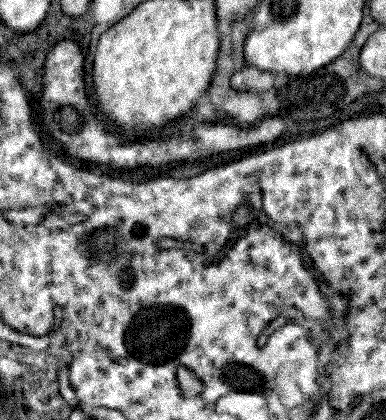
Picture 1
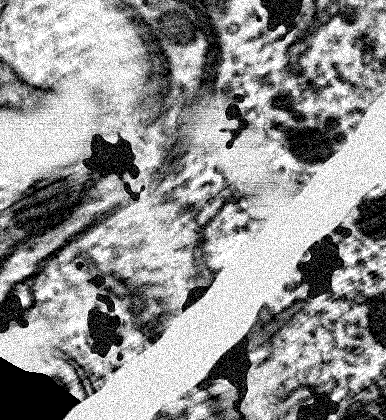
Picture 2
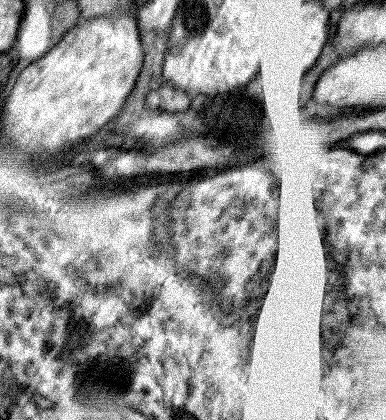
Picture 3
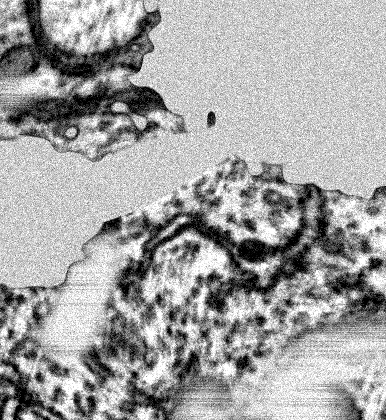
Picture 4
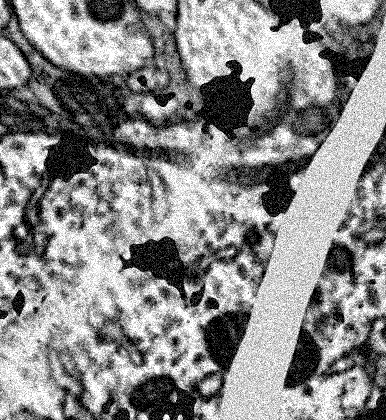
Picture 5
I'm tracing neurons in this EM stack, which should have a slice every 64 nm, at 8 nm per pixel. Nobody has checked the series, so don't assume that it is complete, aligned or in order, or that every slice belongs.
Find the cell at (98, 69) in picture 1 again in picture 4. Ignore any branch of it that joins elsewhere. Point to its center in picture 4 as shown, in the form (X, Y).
(95, 0)

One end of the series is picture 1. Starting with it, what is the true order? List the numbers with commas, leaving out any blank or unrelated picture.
1, 5, 3, 2, 4

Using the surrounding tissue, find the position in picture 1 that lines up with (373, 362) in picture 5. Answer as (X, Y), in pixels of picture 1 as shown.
(67, 351)

